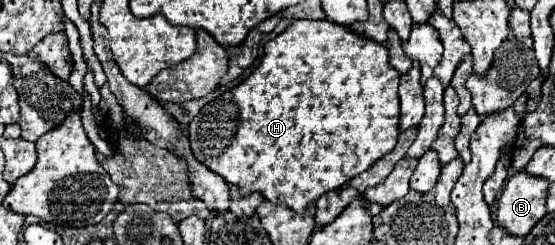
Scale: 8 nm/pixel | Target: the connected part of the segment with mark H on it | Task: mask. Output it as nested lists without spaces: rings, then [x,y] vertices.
[[[297,20],[293,22],[283,34],[269,40],[265,44],[265,54],[261,64],[235,88],[227,90],[225,94],[217,96],[213,102],[205,104],[203,110],[191,120],[189,124],[189,140],[191,150],[199,162],[203,162],[209,170],[223,176],[227,184],[239,186],[239,194],[247,196],[251,192],[261,192],[269,202],[283,204],[295,212],[303,212],[305,206],[313,200],[317,200],[321,194],[341,188],[345,182],[349,182],[353,176],[365,172],[375,160],[391,152],[399,138],[399,98],[397,98],[397,86],[399,86],[401,74],[389,64],[389,52],[383,44],[371,42],[359,34],[355,34],[351,28],[335,24],[331,20]]]

